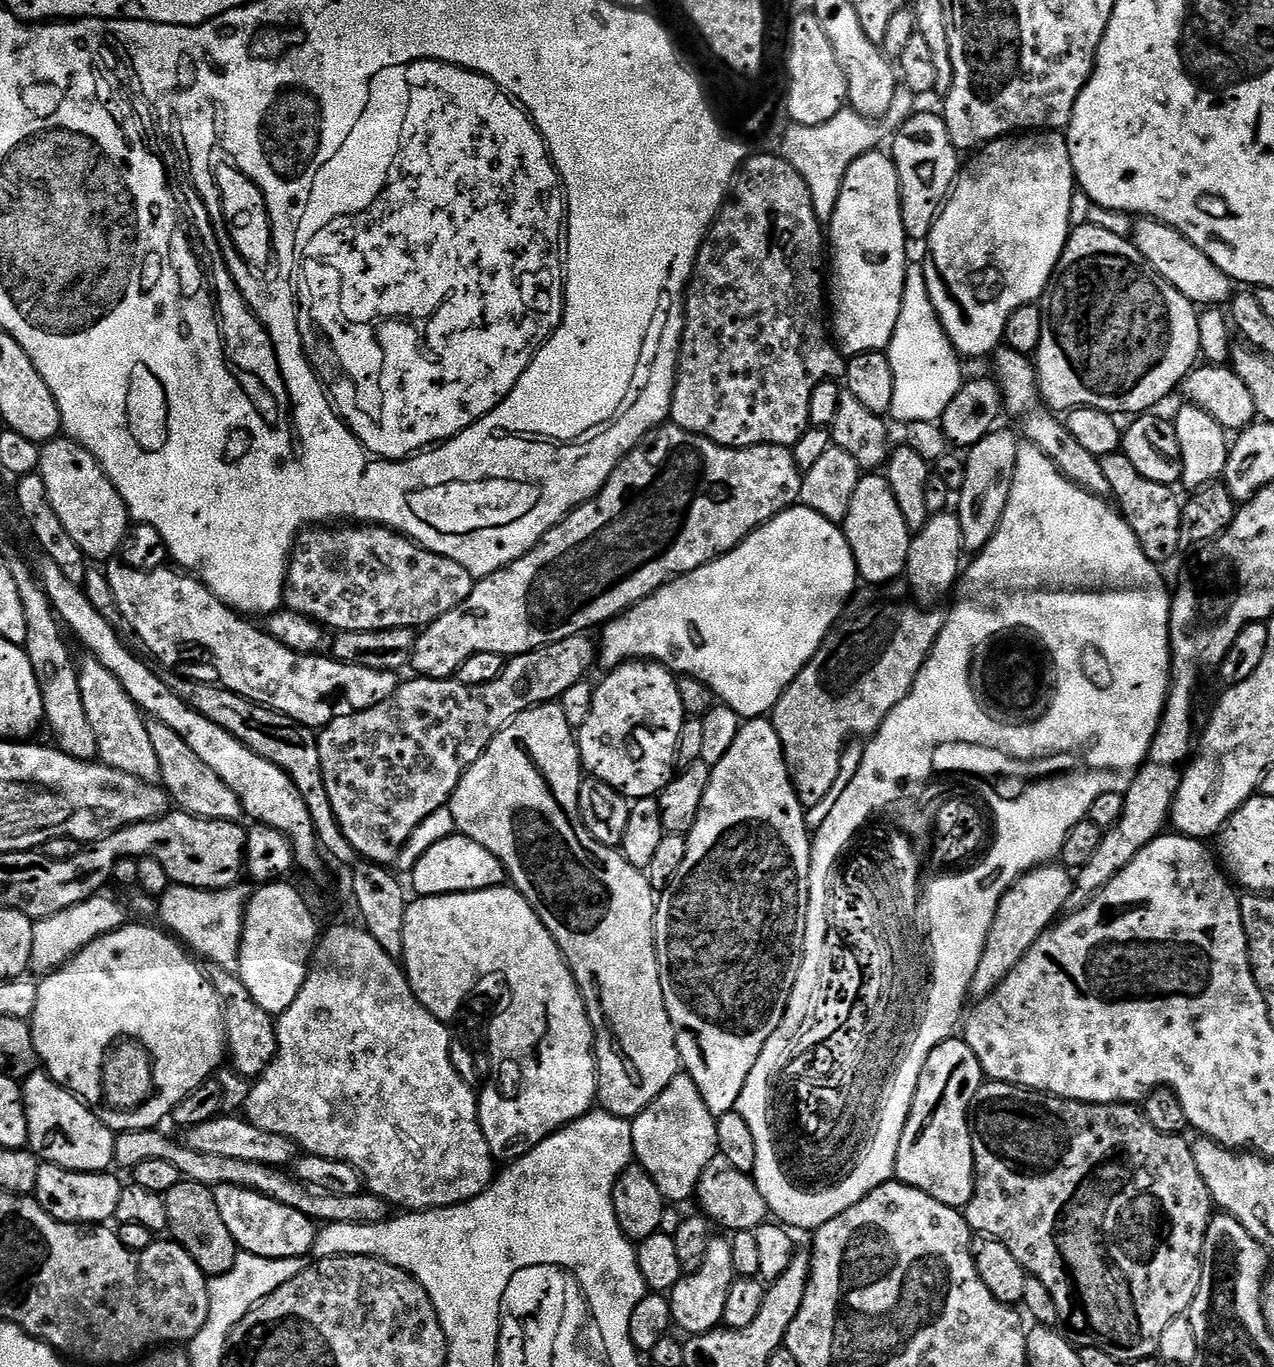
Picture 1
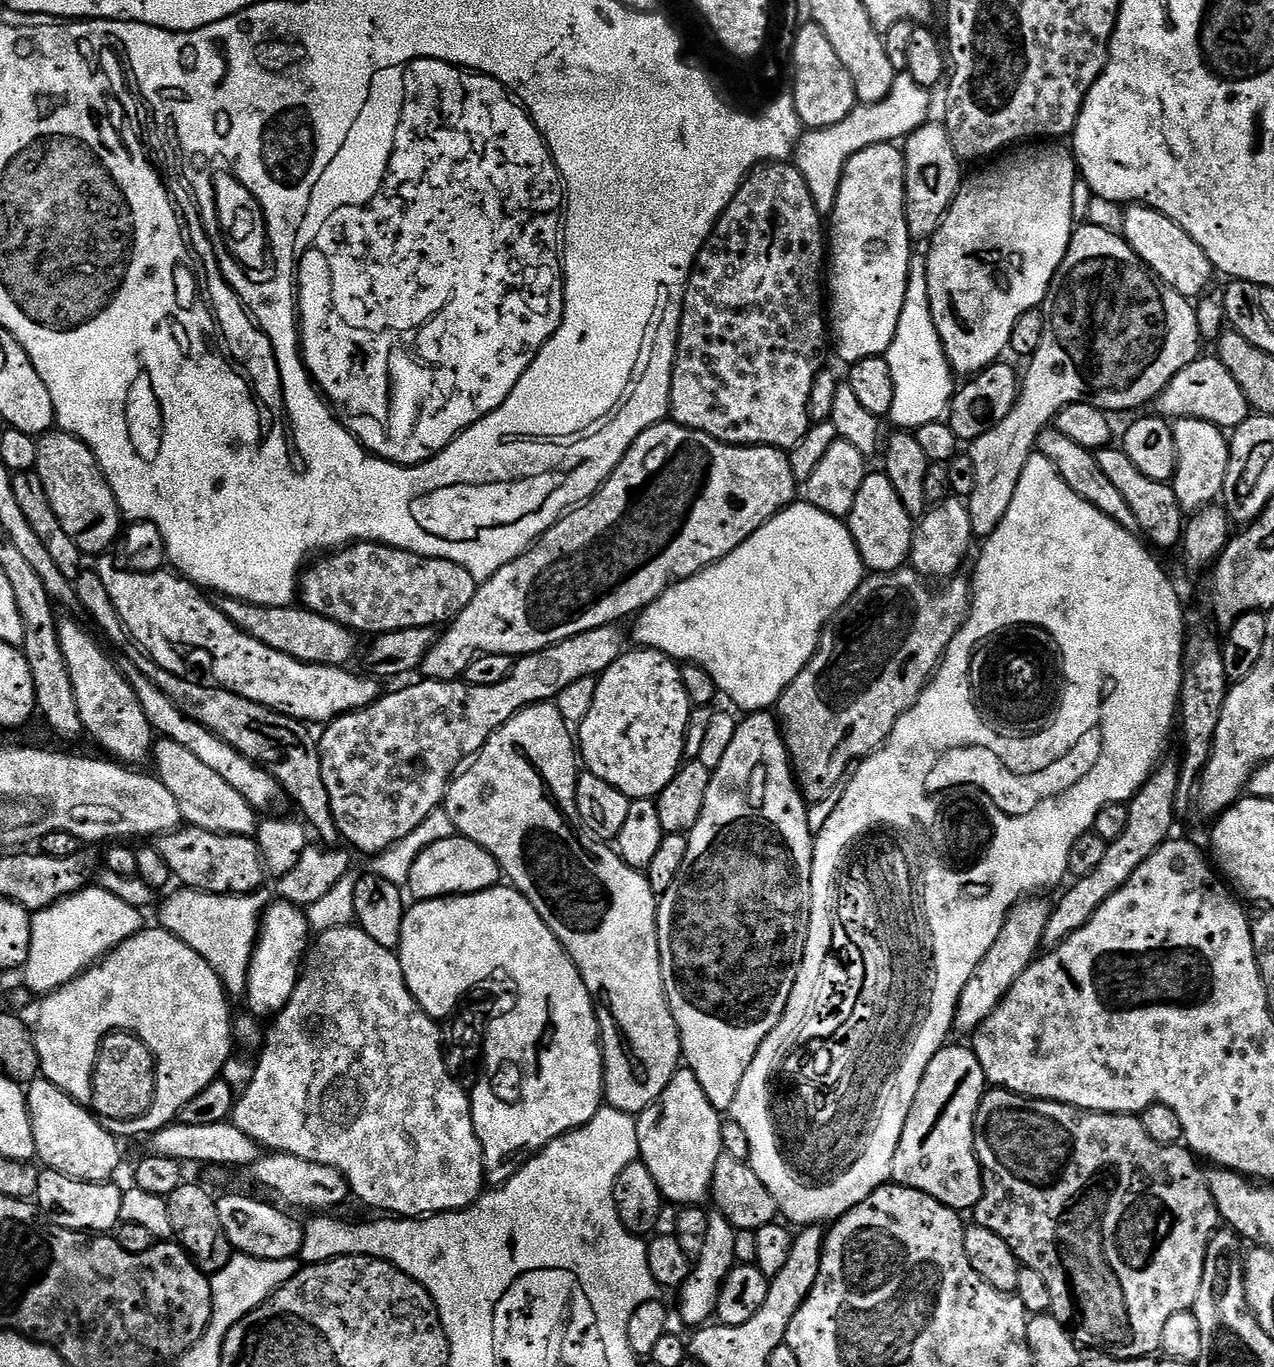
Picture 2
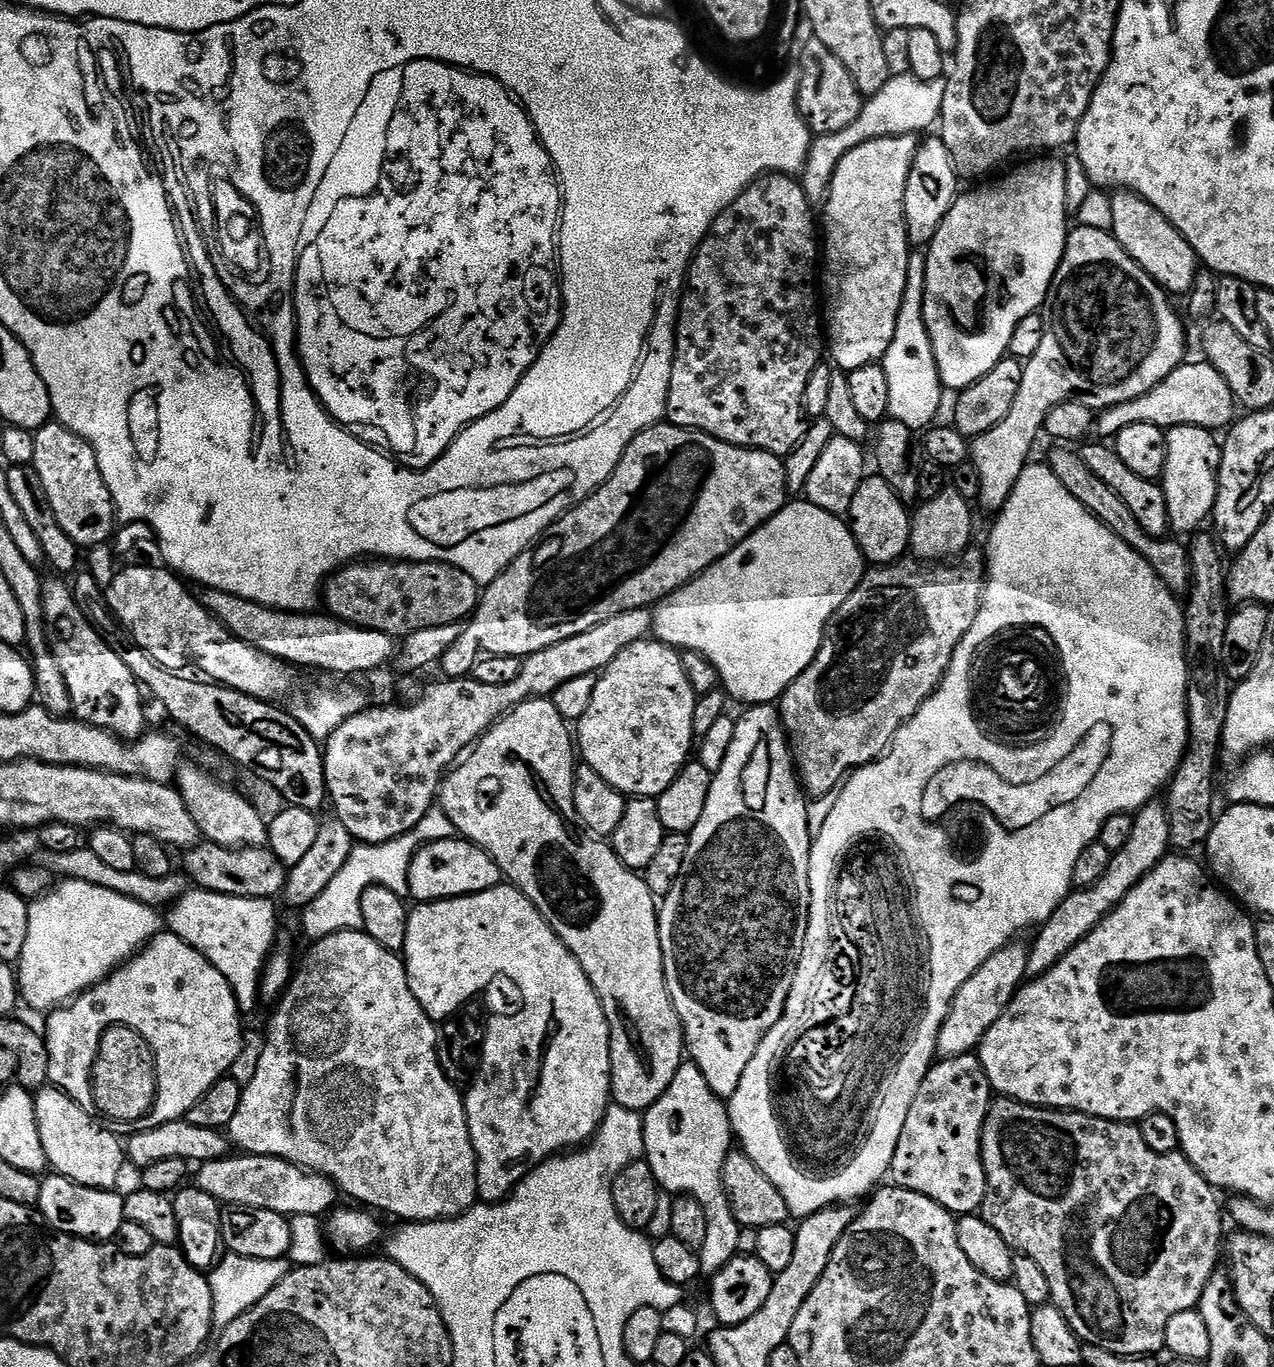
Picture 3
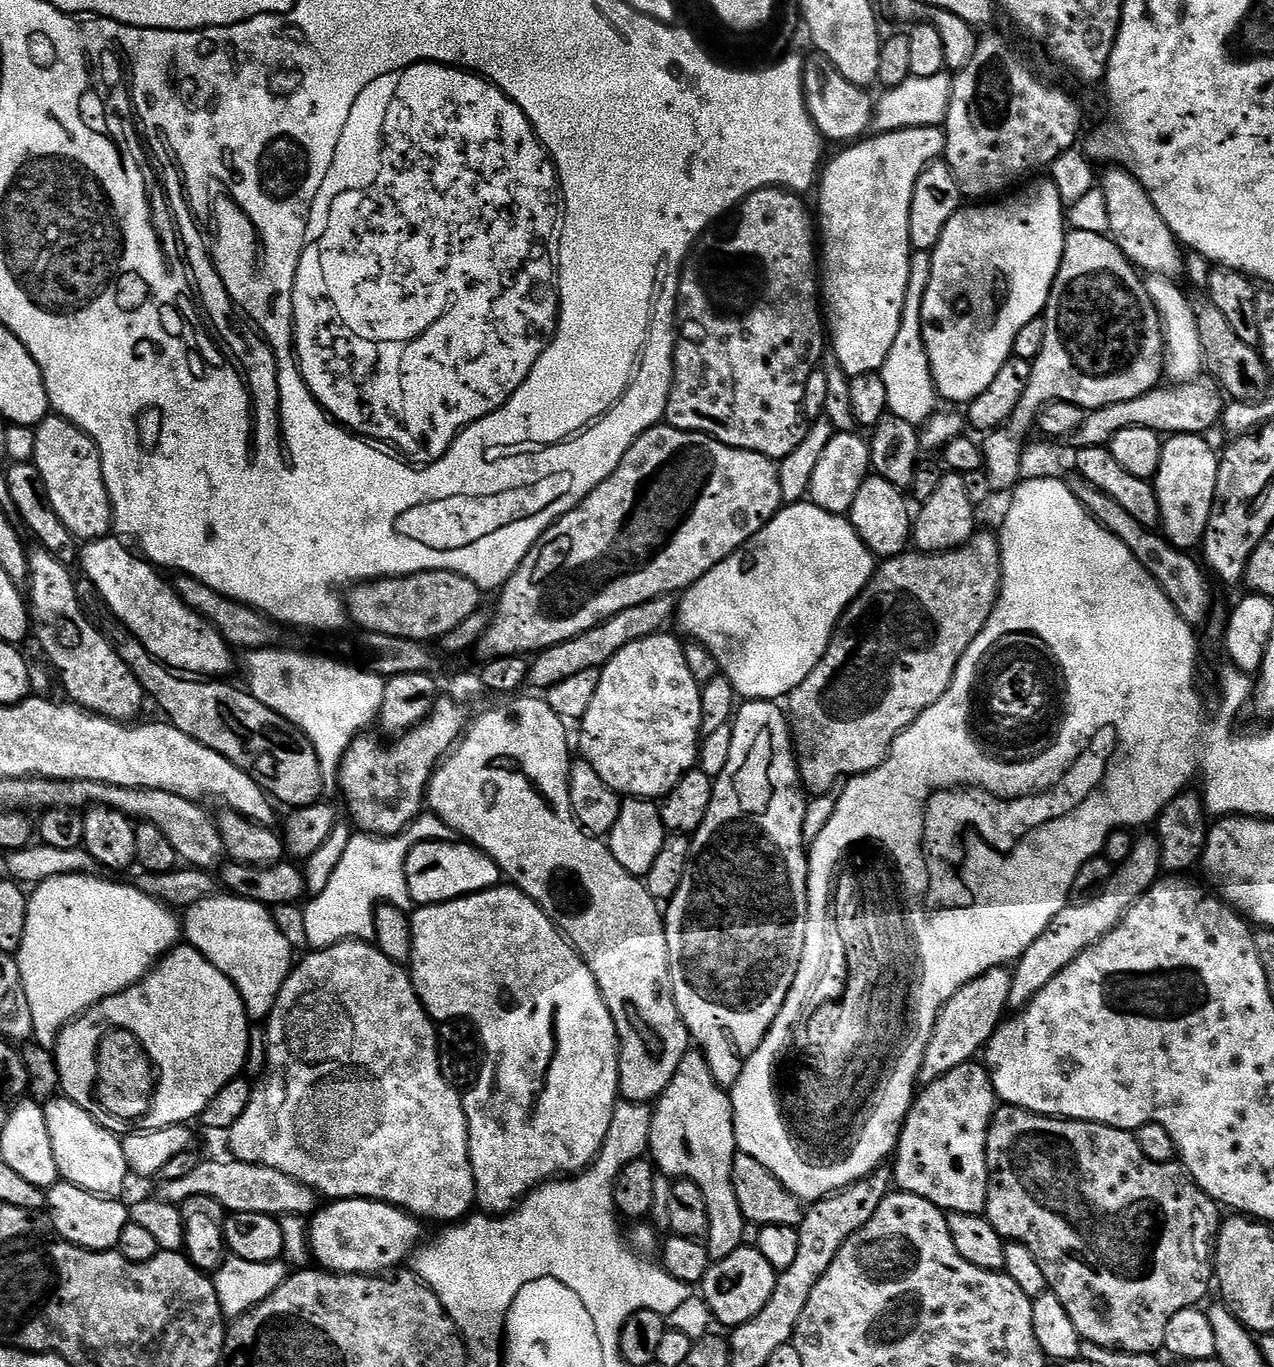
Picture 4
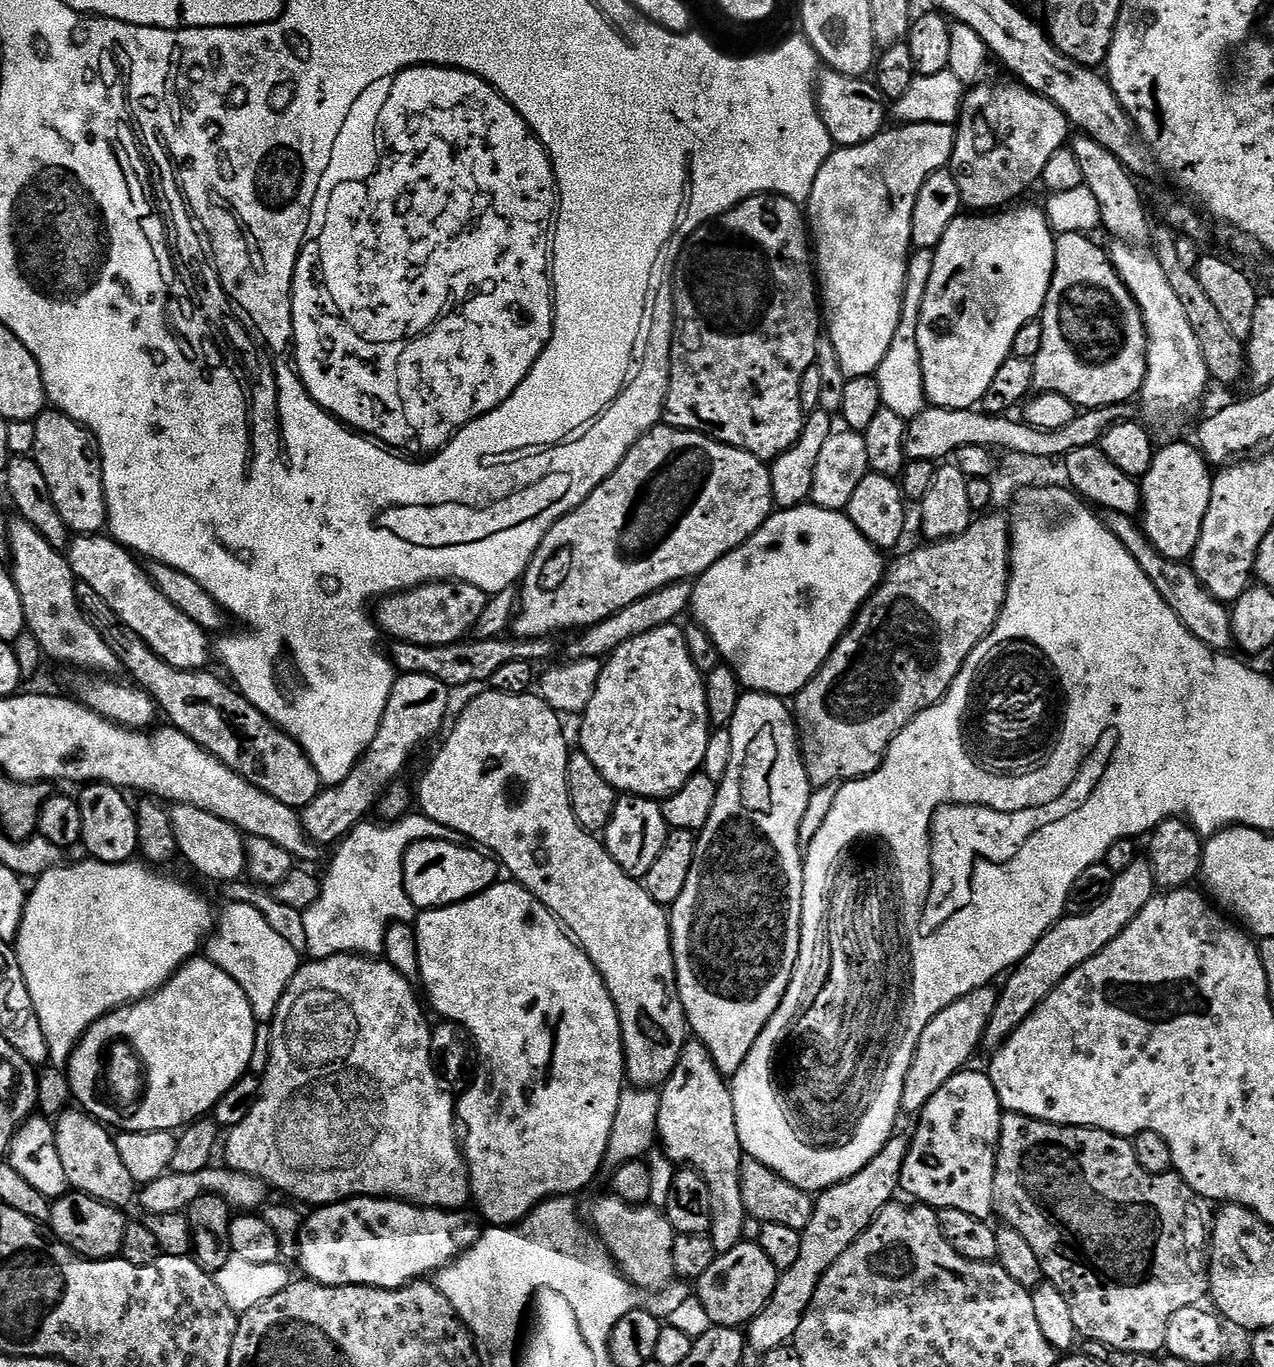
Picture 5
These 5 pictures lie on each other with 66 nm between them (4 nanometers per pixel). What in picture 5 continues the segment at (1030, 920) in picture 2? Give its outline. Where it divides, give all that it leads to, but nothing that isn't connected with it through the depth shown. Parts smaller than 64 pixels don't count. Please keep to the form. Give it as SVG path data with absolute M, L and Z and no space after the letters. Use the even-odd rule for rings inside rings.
M992 986L974 990L946 1006L946 1010L939 1012L926 1030L922 1030L922 1038L918 1038L916 1053L910 1057L908 1072L904 1075L902 1109L905 1113L919 1114L955 1072L969 1067L968 1059L975 1054L976 1047L981 1047L990 1014L994 1014L997 995L997 989Z

